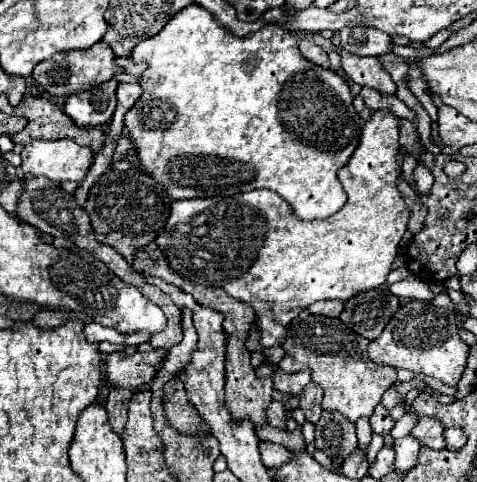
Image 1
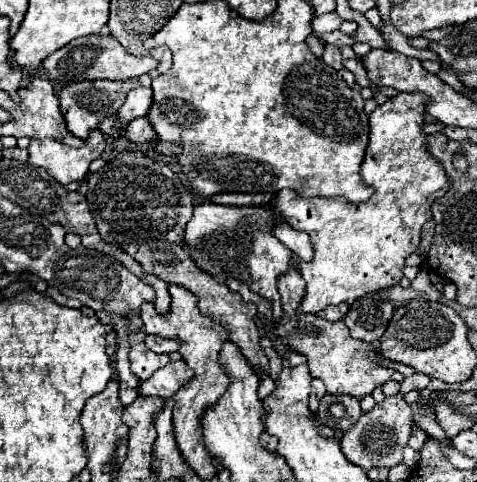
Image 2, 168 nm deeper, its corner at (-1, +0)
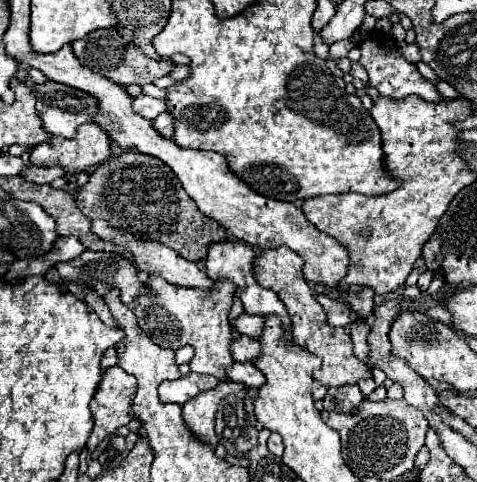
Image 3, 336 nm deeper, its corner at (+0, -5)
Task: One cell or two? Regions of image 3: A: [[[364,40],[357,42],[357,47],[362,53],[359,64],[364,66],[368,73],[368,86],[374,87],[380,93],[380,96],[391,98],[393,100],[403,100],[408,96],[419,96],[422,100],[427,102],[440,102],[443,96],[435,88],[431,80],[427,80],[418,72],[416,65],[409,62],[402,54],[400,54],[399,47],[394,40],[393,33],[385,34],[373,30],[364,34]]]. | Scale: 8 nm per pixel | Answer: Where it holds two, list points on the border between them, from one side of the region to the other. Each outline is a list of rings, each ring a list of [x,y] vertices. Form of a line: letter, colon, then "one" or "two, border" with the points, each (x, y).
A: one

